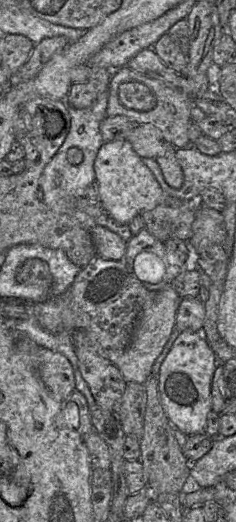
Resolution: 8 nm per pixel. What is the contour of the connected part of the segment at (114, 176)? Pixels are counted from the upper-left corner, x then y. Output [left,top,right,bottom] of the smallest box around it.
[94,139,198,224]

